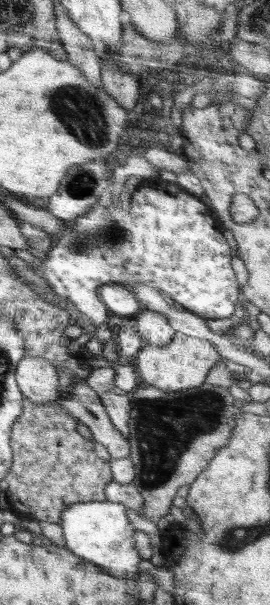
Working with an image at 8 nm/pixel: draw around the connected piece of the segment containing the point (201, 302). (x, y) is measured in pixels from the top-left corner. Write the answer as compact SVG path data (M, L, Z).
M154 178L154 180L145 181L141 186L137 187L137 190L134 190L131 193L131 201L129 202L129 208L127 208L127 210L124 210L120 206L115 207L114 205L103 207L102 205L97 204L93 206L93 208L89 209L85 214L82 214L80 217L76 217L73 220L74 225L70 228L72 231L67 229L63 232L61 238L55 241L53 246L48 250L47 258L43 259L41 265L36 269L33 268L33 272L41 276L45 282L48 282L49 286L51 286L59 296L63 296L63 298L71 301L71 304L75 305L75 308L77 308L81 314L86 315L93 321L93 323L95 323L97 328L95 338L91 338L87 343L87 349L89 352L93 352L95 356L103 356L103 352L105 351L104 343L115 339L113 333L111 333L109 328L106 326L106 319L109 316L108 308L105 307L105 304L103 304L103 302L99 300L99 296L97 296L97 288L100 288L101 285L117 283L128 287L133 292L134 286L140 282L145 286L150 286L151 288L158 290L161 294L166 294L166 296L184 307L186 311L207 319L231 318L235 312L235 306L241 300L240 284L237 282L235 273L231 268L232 254L223 231L219 228L217 222L215 222L215 219L212 217L213 210L207 207L200 198L193 196L189 192L183 194L183 192L177 192L177 190L179 190L179 184L171 184L171 188L169 188L169 186L167 186L167 181Z

